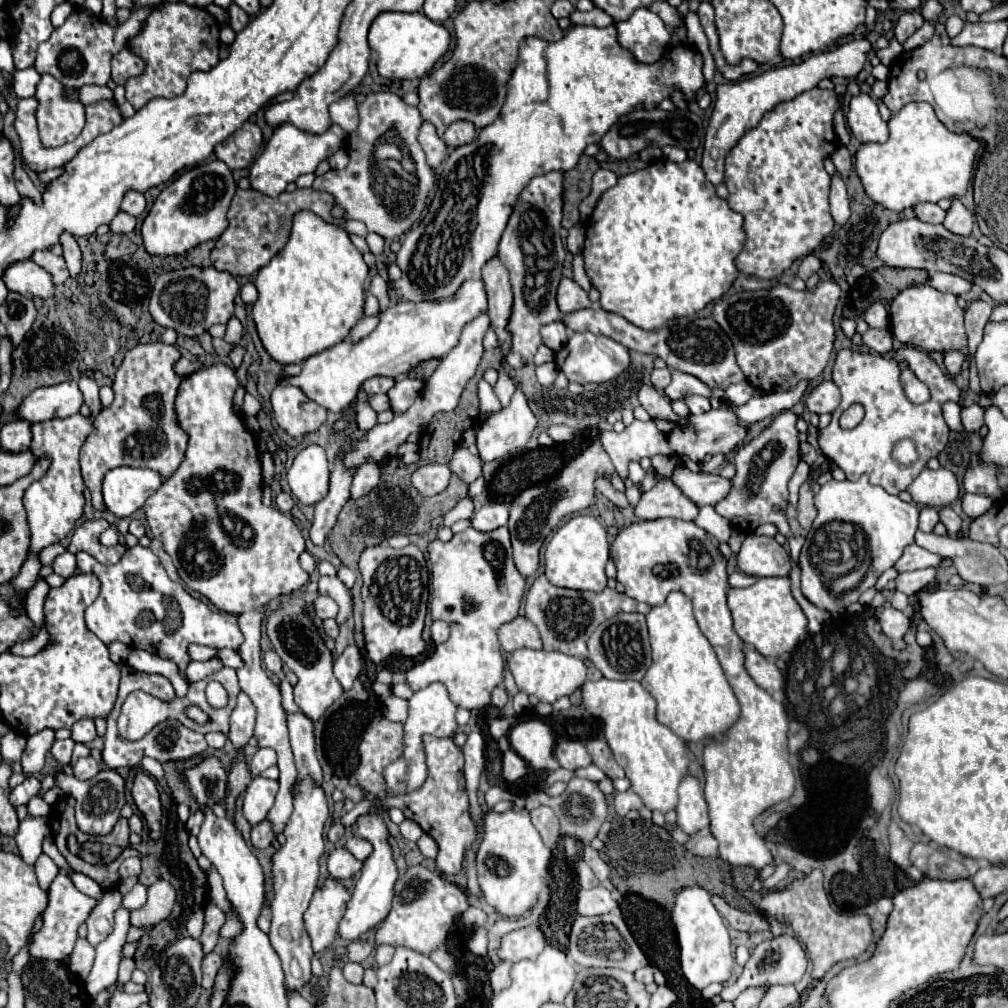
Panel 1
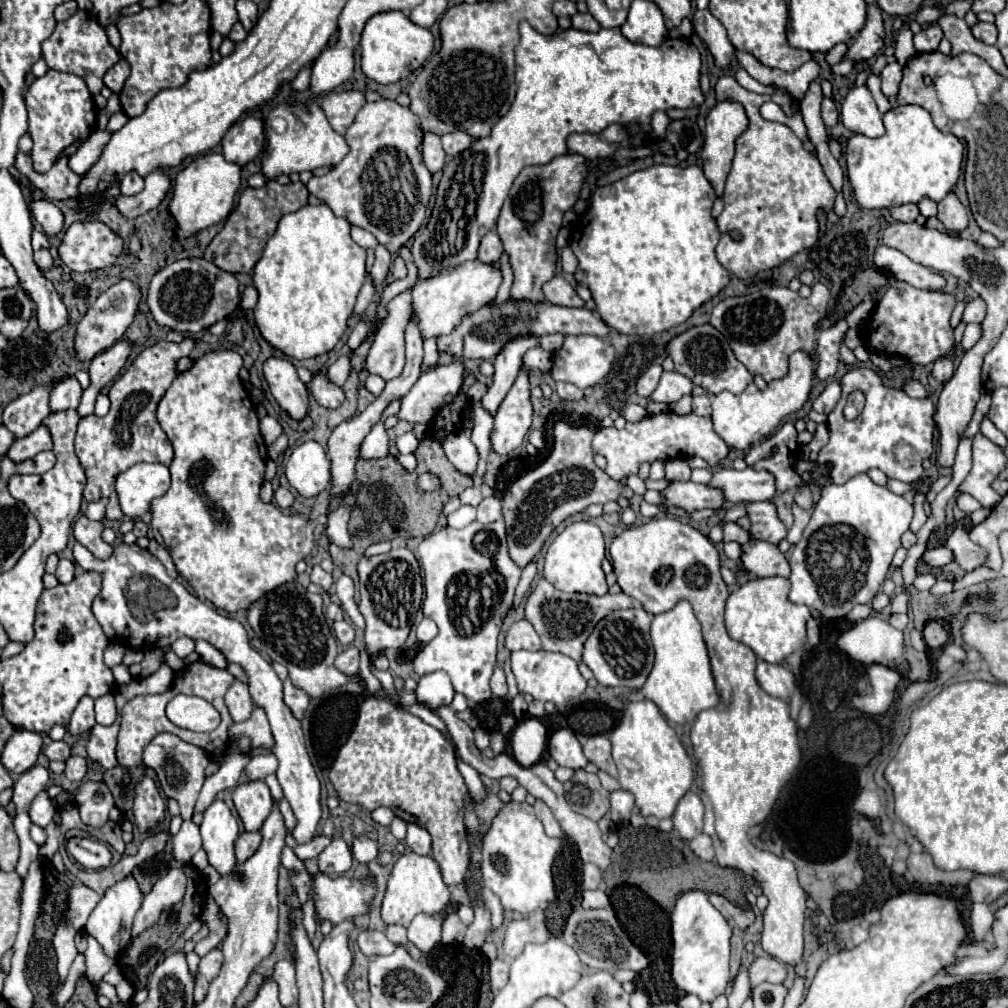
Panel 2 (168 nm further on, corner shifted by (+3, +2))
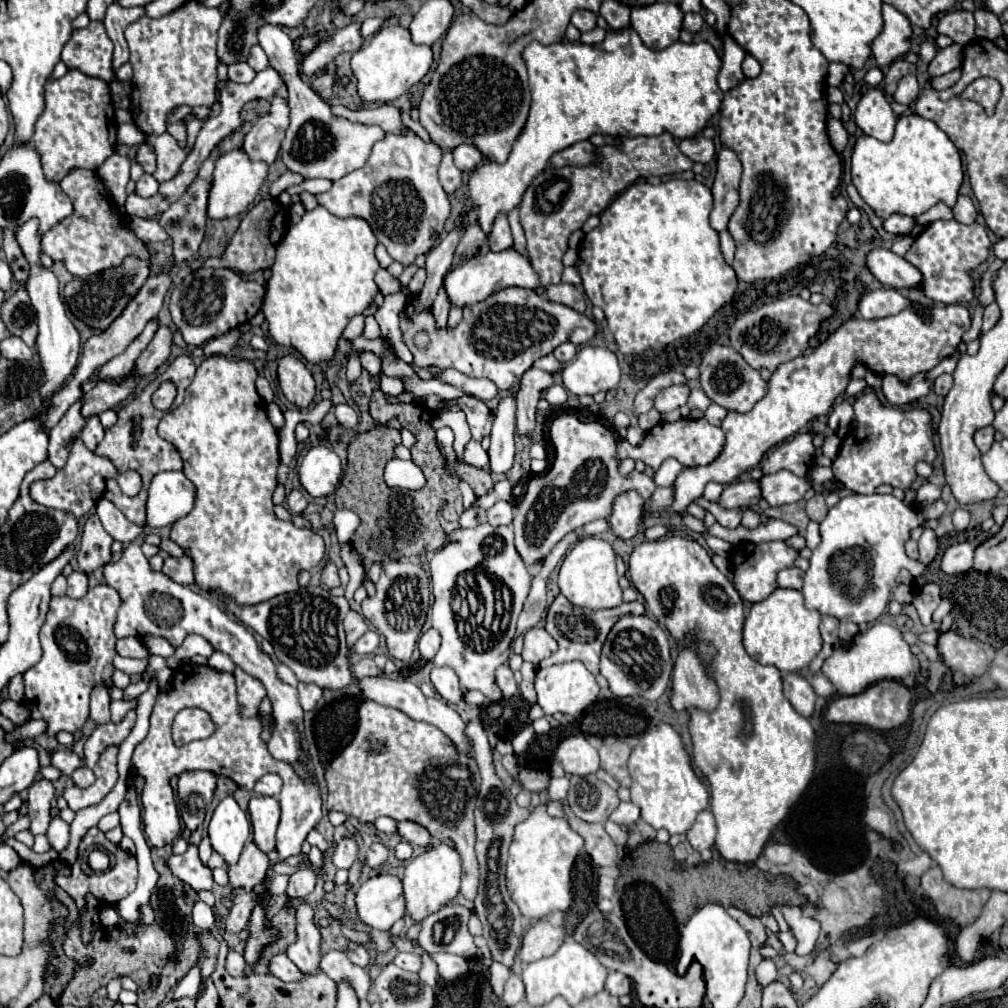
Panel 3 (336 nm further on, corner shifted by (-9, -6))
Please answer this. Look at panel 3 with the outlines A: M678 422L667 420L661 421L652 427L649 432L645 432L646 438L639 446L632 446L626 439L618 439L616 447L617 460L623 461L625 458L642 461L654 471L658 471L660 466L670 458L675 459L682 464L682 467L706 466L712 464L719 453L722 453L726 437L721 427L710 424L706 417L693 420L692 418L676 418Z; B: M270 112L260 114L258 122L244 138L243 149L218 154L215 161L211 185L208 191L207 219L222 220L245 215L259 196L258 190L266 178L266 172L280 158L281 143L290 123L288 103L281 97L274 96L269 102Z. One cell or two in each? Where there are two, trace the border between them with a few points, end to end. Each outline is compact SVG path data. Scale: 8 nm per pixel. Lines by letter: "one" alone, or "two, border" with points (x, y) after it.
A: one
B: two, border (243, 148), (243, 151), (251, 159), (265, 161), (271, 166)

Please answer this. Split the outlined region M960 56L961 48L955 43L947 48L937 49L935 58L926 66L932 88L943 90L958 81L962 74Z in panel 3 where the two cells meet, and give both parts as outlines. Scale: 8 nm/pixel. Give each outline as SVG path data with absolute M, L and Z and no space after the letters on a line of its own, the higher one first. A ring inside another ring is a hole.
M953 43L943 49L937 49L934 59L927 65L930 79L947 74L960 66L961 48Z
M959 66L956 67L956 69L951 70L947 74L943 74L938 77L932 78L931 79L932 88L937 90L950 88L950 86L953 86L958 81L961 74L962 68Z

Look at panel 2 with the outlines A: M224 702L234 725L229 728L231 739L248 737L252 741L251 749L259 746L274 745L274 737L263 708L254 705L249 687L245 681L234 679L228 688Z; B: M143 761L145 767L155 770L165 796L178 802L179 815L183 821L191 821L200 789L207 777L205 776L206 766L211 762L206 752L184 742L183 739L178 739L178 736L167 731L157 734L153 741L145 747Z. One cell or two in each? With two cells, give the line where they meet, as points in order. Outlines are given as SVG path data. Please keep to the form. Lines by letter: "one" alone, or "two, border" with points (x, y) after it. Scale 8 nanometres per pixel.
A: two, border (254, 705), (246, 719), (235, 723)
B: one

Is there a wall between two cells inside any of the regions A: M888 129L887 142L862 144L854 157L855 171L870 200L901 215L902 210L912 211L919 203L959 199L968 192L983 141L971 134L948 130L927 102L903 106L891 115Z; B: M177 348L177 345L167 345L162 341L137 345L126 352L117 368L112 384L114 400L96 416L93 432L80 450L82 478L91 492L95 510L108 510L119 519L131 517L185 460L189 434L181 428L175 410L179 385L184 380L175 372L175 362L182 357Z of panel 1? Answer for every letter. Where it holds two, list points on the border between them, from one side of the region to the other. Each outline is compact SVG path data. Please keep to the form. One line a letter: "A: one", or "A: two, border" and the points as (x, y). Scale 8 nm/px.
A: one
B: two, border (162, 481), (152, 469), (127, 465), (113, 467), (101, 483), (102, 500), (106, 509)

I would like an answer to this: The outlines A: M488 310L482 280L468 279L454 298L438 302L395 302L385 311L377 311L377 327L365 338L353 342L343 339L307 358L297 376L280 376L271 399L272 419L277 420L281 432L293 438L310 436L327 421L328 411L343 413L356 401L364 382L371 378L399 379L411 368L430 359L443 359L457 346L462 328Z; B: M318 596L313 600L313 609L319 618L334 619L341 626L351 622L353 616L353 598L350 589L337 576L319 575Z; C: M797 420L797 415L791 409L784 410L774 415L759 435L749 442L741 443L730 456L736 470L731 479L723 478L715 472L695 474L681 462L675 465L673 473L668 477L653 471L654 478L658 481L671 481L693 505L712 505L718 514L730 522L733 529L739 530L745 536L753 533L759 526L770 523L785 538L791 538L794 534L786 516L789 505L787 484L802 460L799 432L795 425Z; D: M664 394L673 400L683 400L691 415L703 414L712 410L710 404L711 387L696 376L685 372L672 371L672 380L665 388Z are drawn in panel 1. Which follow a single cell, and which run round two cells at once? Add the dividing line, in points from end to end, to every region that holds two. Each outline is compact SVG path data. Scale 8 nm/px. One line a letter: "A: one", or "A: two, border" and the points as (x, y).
A: two, border (278, 383), (298, 387), (307, 397), (328, 410)
B: two, border (319, 595), (327, 595), (336, 604), (336, 616), (333, 618)
C: two, border (731, 479), (728, 492), (713, 506)
D: two, border (681, 399), (685, 395), (690, 394), (700, 394), (709, 399)

